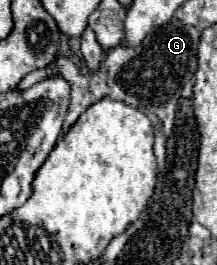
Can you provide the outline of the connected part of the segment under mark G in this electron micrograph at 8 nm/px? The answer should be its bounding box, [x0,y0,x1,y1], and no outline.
[17,17,201,135]

